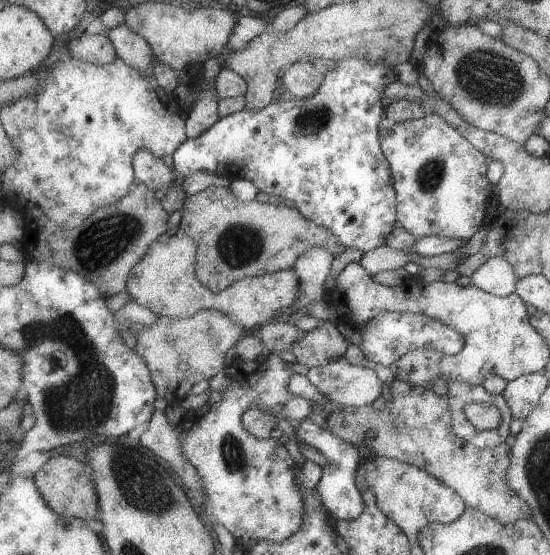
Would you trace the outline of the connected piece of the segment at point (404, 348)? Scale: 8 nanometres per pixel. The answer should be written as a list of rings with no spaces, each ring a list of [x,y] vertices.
[[[382,312],[369,322],[361,330],[364,337],[360,339],[364,355],[368,355],[370,361],[380,363],[384,367],[396,364],[402,355],[420,348],[442,350],[444,354],[456,355],[464,349],[466,339],[458,330],[444,325],[438,319],[432,319],[424,313],[400,313]]]

